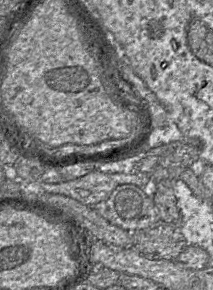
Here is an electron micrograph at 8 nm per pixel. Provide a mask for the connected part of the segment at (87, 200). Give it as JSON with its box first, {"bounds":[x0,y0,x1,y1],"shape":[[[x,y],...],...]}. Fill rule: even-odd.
{"bounds":[40,170,149,206],"shape":[[[94,170],[74,180],[57,184],[40,182],[40,186],[47,193],[65,195],[84,205],[94,206],[106,200],[122,184],[134,184],[147,189],[147,180],[149,178],[143,174],[103,173]]]}

